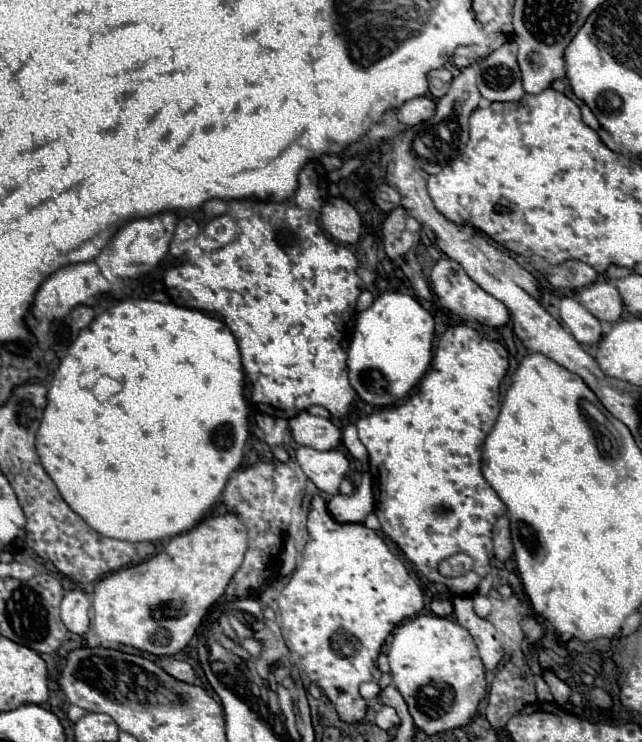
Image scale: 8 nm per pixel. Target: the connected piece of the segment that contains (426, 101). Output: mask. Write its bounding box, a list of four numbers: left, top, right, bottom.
[394,96,434,126]

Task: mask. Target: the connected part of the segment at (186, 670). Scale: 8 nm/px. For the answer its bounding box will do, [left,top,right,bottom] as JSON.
[158,656,196,684]

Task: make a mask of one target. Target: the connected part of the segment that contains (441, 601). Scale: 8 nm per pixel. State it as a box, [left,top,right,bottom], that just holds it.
[432,598,454,616]

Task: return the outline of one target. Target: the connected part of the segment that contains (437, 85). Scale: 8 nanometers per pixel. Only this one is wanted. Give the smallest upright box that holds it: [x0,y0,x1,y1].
[426,66,452,98]

